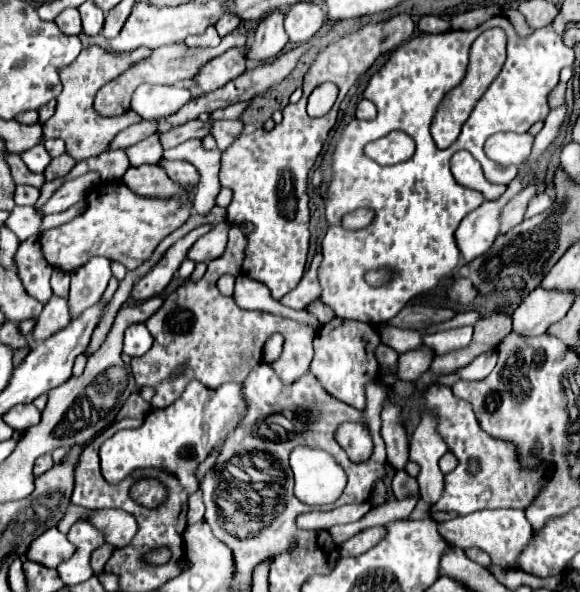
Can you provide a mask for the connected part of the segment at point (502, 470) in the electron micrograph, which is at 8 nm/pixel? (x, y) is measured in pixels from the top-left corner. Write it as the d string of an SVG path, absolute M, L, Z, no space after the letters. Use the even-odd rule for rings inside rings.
M432 385L422 399L422 413L430 411L436 417L436 431L444 437L444 443L450 453L456 455L458 467L450 471L444 477L444 491L442 499L434 503L432 507L437 519L437 523L446 522L458 516L474 513L476 509L488 509L488 507L516 507L516 509L526 509L536 493L542 487L542 477L548 473L544 469L538 471L522 471L516 459L516 449L510 443L502 443L498 439L492 439L486 435L474 413L472 405L454 397L448 387L438 387ZM468 459L478 459L480 461L480 473L470 475L468 473Z

